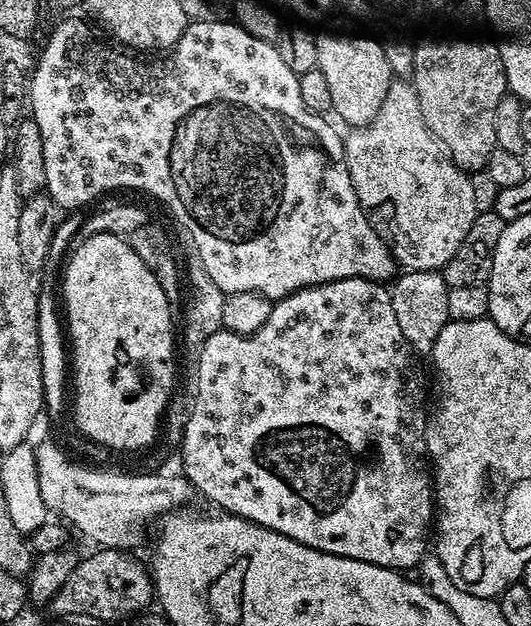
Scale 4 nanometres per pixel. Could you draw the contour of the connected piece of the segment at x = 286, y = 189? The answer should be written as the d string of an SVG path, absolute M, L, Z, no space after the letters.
M66 19L51 33L34 67L34 75L32 71L28 79L28 111L36 125L40 125L40 137L44 140L45 194L54 199L59 207L82 209L85 203L100 198L105 191L118 191L121 187L127 192L143 188L153 191L174 208L173 218L177 226L184 226L188 233L192 233L192 241L199 250L208 276L226 295L256 293L265 299L277 301L287 299L305 287L315 287L321 283L345 279L390 281L395 278L396 264L391 248L387 240L378 236L370 224L370 216L362 210L356 197L356 189L346 164L343 136L338 136L329 118L312 113L304 105L300 97L299 76L290 68L289 58L283 52L281 55L274 43L252 37L252 33L248 33L237 22L221 19L199 23L190 21L178 42L161 56L163 59L141 59L141 54L131 53L110 43L97 39L93 29L84 20Z

